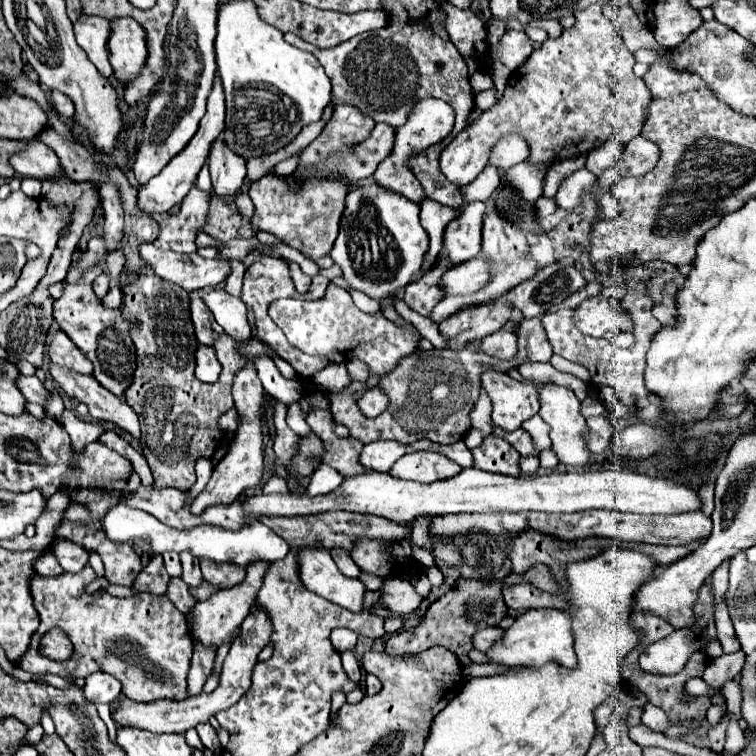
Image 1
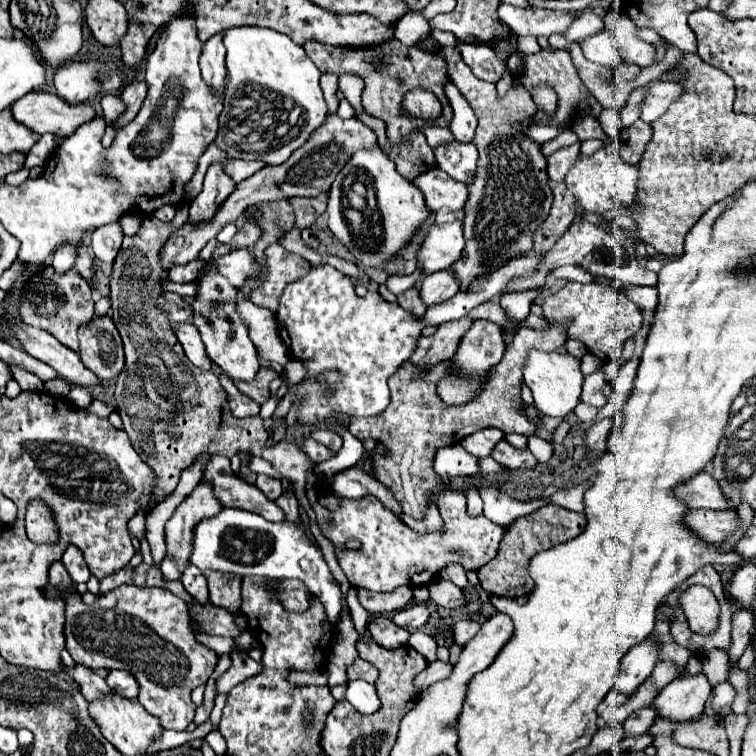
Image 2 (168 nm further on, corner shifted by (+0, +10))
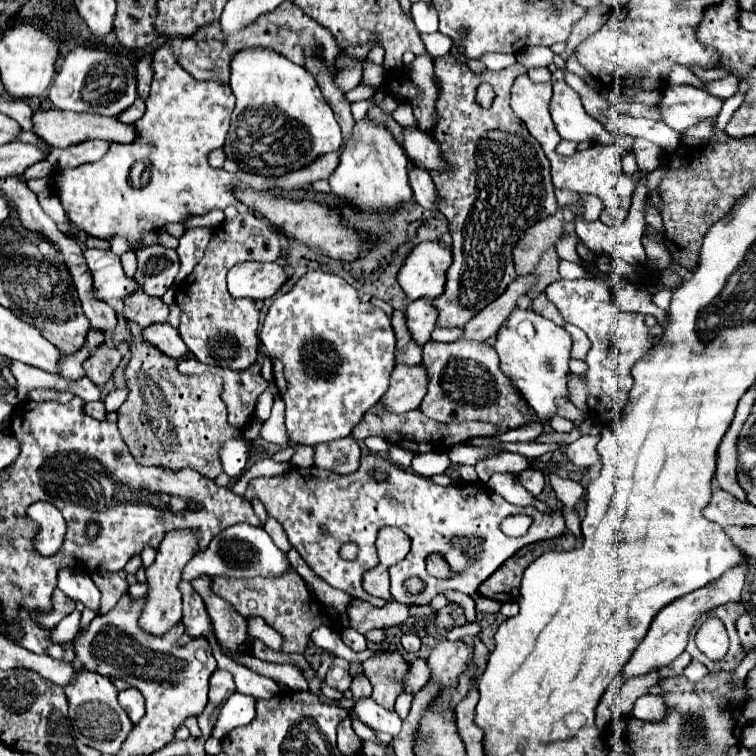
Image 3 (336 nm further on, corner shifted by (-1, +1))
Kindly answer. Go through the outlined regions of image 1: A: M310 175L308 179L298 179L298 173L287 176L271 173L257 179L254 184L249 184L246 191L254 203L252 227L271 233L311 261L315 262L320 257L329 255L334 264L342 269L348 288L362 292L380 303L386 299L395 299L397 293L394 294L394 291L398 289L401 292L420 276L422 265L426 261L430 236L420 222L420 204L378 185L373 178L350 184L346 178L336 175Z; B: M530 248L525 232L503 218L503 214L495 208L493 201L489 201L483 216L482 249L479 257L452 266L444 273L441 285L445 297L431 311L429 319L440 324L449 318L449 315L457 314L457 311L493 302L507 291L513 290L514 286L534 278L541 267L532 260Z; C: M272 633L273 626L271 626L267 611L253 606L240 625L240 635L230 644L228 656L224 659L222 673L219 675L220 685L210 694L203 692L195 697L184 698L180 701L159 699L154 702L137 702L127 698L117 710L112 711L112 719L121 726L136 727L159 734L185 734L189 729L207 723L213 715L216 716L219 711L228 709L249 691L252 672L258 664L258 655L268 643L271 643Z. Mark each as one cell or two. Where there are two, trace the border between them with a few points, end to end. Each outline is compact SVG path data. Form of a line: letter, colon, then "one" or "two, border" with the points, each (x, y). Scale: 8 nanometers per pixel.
A: two, border (355, 184), (345, 196), (345, 208), (339, 223), (338, 234), (329, 254)
B: two, border (478, 257), (484, 258), (490, 266), (489, 280), (471, 294), (450, 294), (445, 296)
C: one

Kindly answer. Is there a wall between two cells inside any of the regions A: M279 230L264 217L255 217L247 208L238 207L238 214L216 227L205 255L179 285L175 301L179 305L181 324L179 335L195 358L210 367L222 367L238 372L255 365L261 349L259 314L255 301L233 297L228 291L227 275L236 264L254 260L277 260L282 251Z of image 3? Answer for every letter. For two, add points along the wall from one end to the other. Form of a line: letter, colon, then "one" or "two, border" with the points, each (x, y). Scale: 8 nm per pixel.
A: one

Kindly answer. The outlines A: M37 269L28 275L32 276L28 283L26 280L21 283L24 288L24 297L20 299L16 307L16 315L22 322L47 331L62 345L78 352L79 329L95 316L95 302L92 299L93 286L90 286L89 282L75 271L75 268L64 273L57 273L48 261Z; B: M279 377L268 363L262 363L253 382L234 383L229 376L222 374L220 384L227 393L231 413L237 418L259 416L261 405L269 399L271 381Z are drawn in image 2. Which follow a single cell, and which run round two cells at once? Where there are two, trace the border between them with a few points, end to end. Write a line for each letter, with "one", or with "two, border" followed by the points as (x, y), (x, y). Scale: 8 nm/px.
A: one
B: two, border (238, 383), (238, 389), (260, 406)

